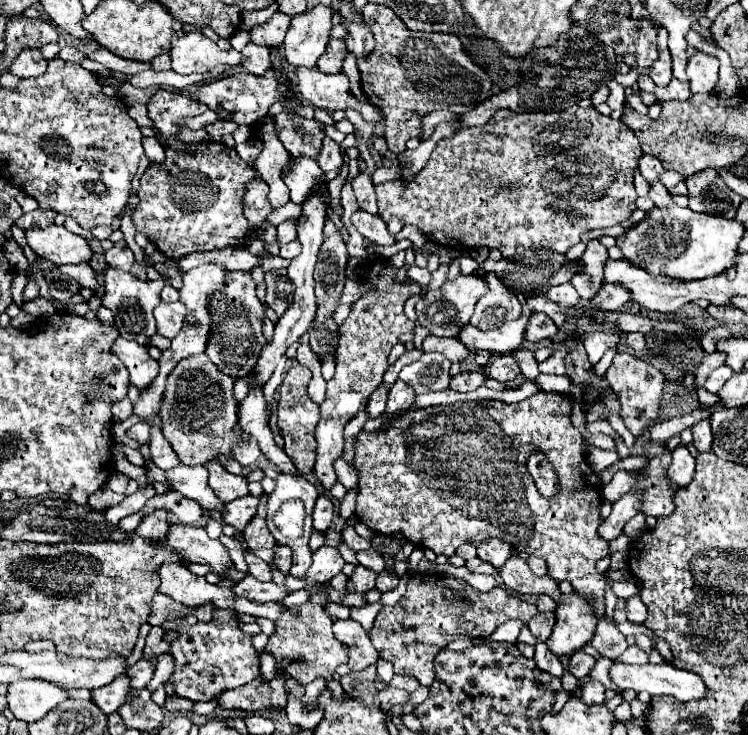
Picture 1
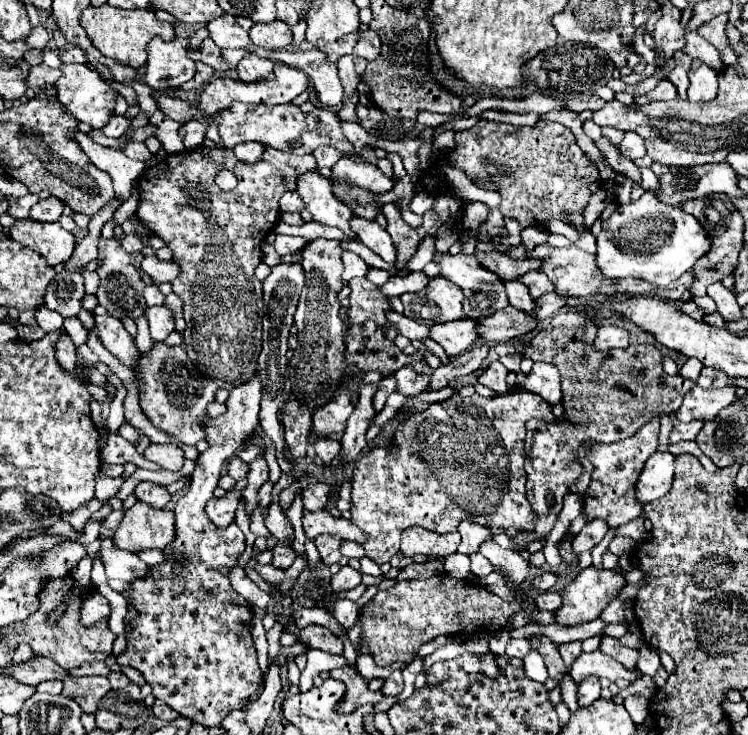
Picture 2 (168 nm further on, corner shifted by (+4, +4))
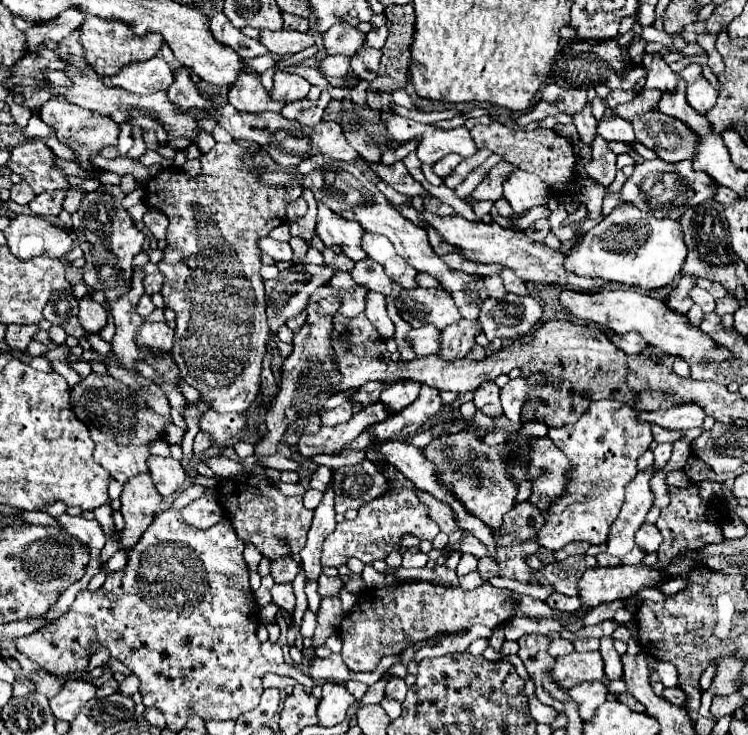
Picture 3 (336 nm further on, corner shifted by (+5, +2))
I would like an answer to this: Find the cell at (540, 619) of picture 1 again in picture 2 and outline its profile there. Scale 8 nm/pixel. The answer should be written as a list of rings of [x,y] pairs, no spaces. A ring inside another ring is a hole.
[[[530,651],[524,659],[524,671],[526,671],[526,677],[530,677],[532,681],[538,681],[538,683],[544,683],[548,679],[548,671],[546,671],[546,665],[544,665],[544,659],[538,651]]]

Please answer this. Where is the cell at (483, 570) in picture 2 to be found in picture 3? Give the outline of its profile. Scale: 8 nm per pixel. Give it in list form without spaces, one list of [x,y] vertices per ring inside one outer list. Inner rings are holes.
[[[483,557],[483,559],[479,559],[477,571],[479,571],[479,575],[483,577],[483,581],[489,581],[491,577],[499,575],[499,567],[497,567],[497,561],[495,561],[495,559],[491,559],[491,557]]]

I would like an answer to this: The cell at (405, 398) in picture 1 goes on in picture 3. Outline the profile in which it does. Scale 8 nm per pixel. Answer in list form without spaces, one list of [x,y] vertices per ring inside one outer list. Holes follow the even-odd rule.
[[[369,381],[365,385],[361,385],[357,389],[357,393],[353,395],[355,401],[361,401],[363,405],[373,405],[379,401],[379,395],[381,395],[381,389],[383,389],[383,383],[379,381]]]

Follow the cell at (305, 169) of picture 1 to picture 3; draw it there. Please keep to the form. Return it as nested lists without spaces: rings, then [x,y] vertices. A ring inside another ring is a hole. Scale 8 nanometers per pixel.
[[[317,203],[317,235],[327,247],[339,245],[347,257],[353,261],[365,259],[365,251],[361,249],[361,235],[363,229],[355,221],[347,221],[341,215],[333,213],[327,205]]]

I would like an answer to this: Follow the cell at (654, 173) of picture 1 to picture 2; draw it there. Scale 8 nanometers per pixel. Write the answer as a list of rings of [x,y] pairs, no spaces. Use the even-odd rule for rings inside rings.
[[[624,131],[624,137],[622,137],[622,141],[618,145],[620,145],[620,153],[626,155],[628,159],[638,159],[638,157],[644,157],[646,155],[644,139],[638,137],[638,133]]]

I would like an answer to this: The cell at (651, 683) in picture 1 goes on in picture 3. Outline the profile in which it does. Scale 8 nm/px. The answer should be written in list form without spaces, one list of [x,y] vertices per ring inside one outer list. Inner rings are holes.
[[[599,651],[593,653],[577,653],[559,657],[553,669],[553,679],[561,687],[575,687],[575,683],[583,681],[603,681],[603,659]]]

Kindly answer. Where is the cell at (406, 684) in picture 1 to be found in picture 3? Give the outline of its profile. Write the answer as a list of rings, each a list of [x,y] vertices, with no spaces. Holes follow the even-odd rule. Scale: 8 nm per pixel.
[[[391,677],[387,681],[387,687],[385,687],[385,697],[393,697],[393,699],[399,699],[403,701],[405,699],[405,693],[407,693],[407,685],[401,677]]]

